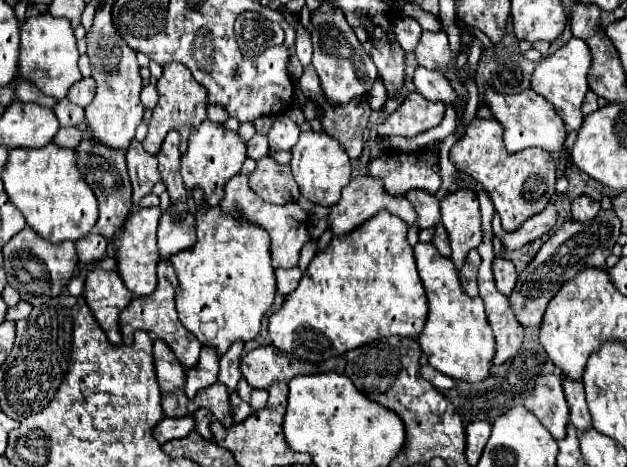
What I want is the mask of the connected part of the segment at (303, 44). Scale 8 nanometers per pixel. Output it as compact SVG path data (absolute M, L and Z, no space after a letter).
M302 24L296 26L298 34L296 34L296 56L302 62L302 66L308 66L312 60L312 40L310 34L306 32L306 28Z

